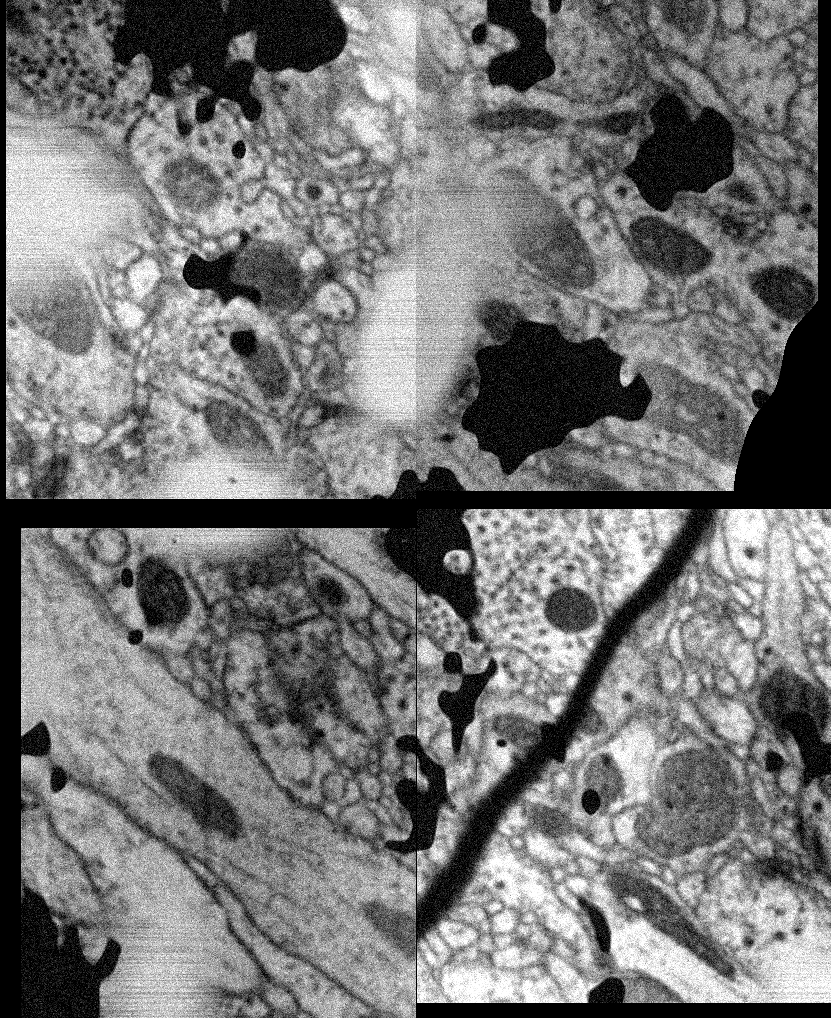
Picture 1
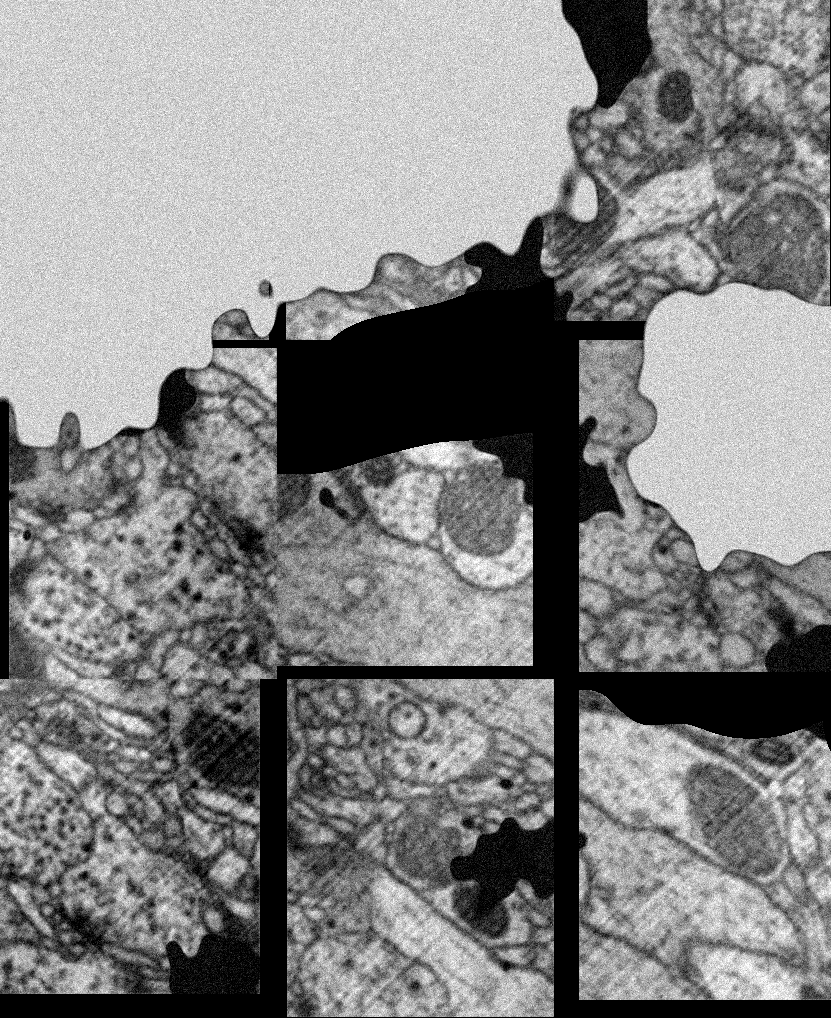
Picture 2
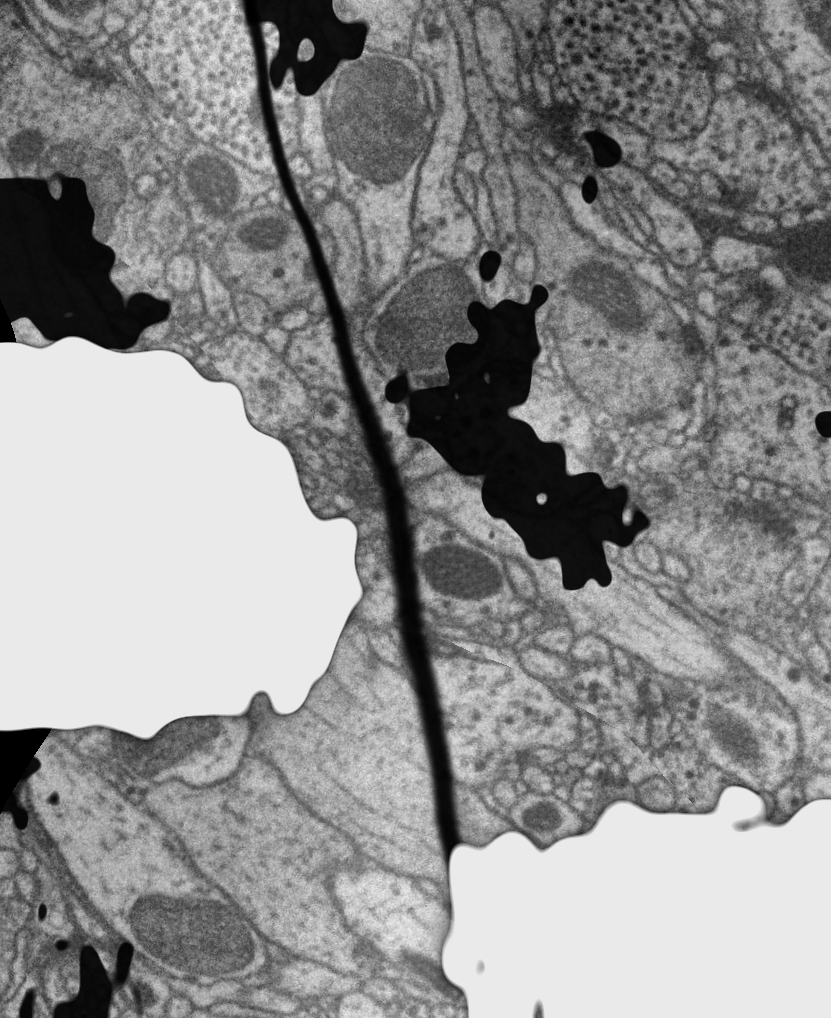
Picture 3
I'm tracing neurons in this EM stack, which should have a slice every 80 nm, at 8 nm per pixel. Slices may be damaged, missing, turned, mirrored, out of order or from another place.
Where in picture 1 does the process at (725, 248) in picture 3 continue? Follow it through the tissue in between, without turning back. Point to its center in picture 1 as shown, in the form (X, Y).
(142, 279)

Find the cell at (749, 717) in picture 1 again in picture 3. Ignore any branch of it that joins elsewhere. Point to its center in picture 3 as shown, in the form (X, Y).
(442, 222)

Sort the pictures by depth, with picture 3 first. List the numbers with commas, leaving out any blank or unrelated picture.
3, 2, 1

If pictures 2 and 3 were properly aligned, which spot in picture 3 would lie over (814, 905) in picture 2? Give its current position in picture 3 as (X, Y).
(305, 989)

